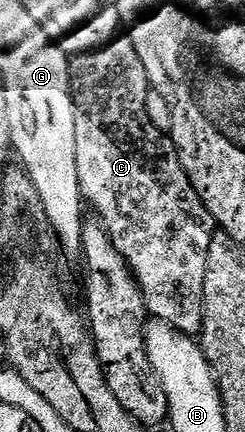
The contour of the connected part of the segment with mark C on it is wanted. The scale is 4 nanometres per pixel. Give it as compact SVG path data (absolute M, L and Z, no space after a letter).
M115 38L110 44L98 48L95 52L82 54L72 61L69 73L69 90L73 94L73 105L75 106L75 158L79 166L79 186L84 203L97 211L96 219L107 230L115 250L127 262L132 270L137 285L145 299L145 307L150 317L167 322L173 328L178 328L185 336L196 337L205 324L205 295L203 294L203 282L207 278L207 250L211 250L211 242L215 235L213 216L203 206L199 194L193 188L189 175L181 165L177 156L177 147L173 145L172 139L166 138L161 131L154 126L150 116L150 93L147 70L143 70L143 62L139 62L139 54L135 54L135 46L132 39Z

